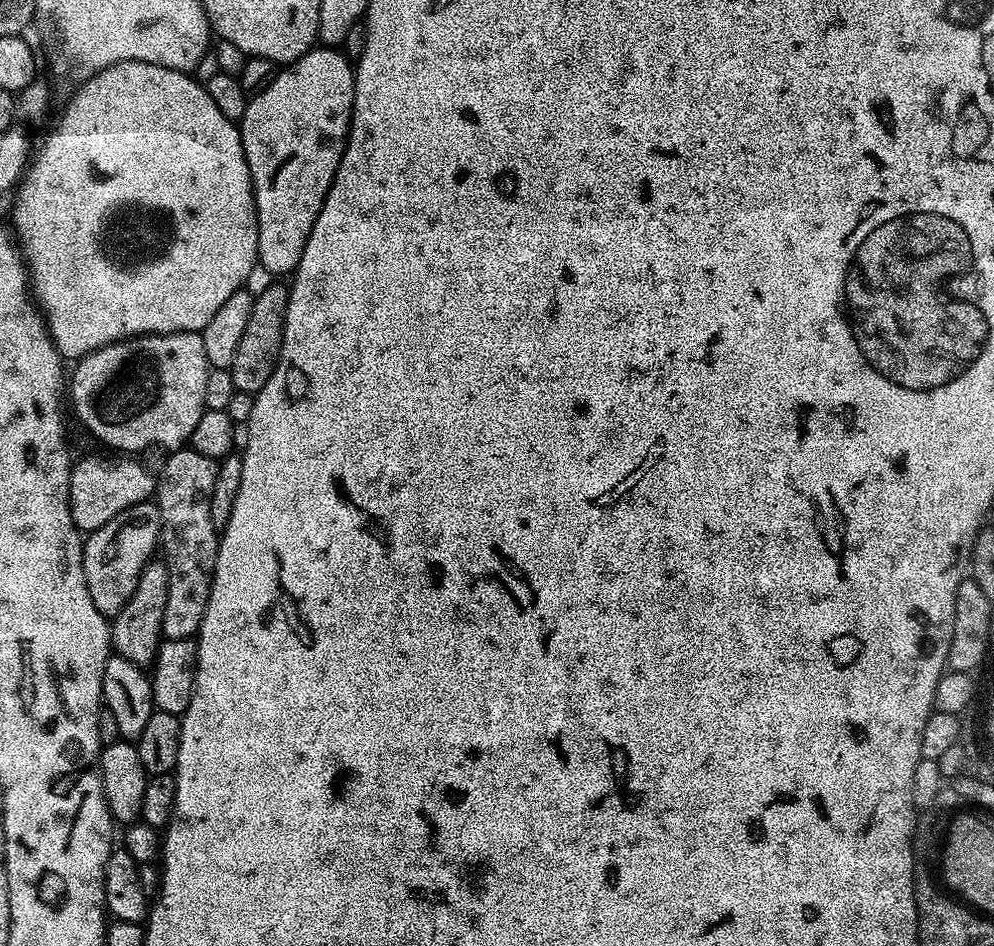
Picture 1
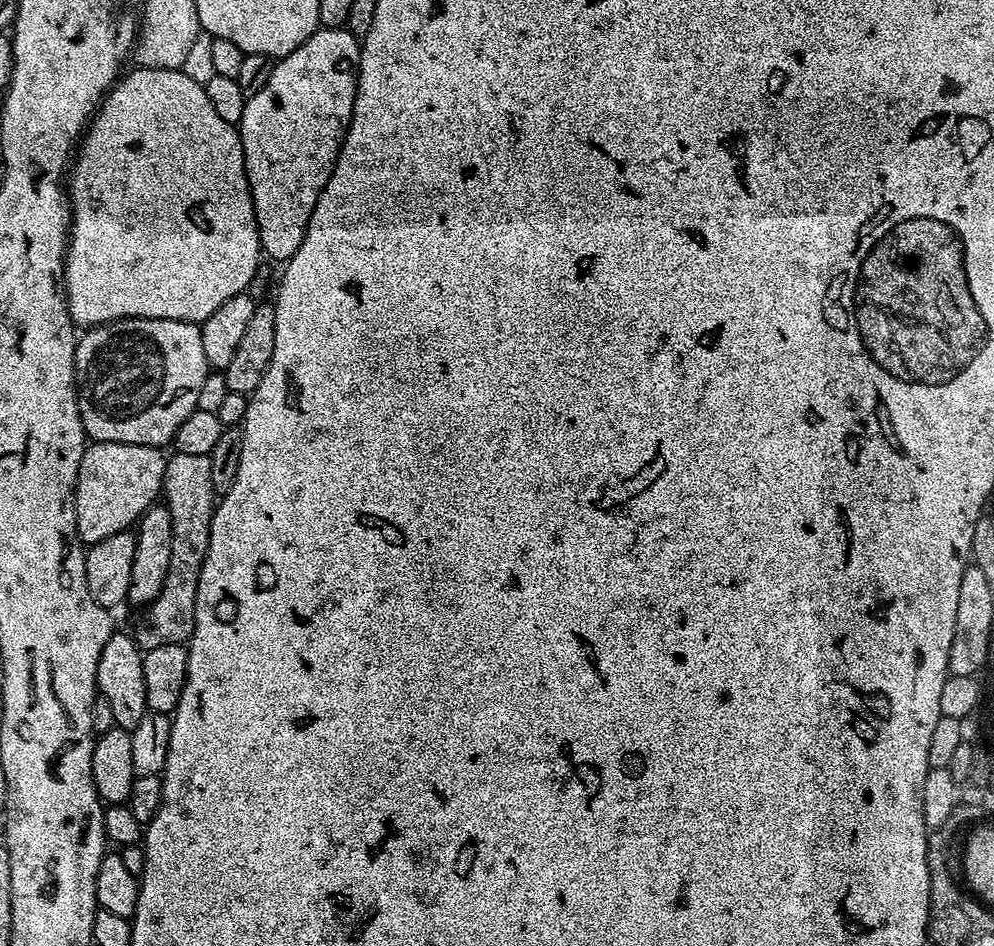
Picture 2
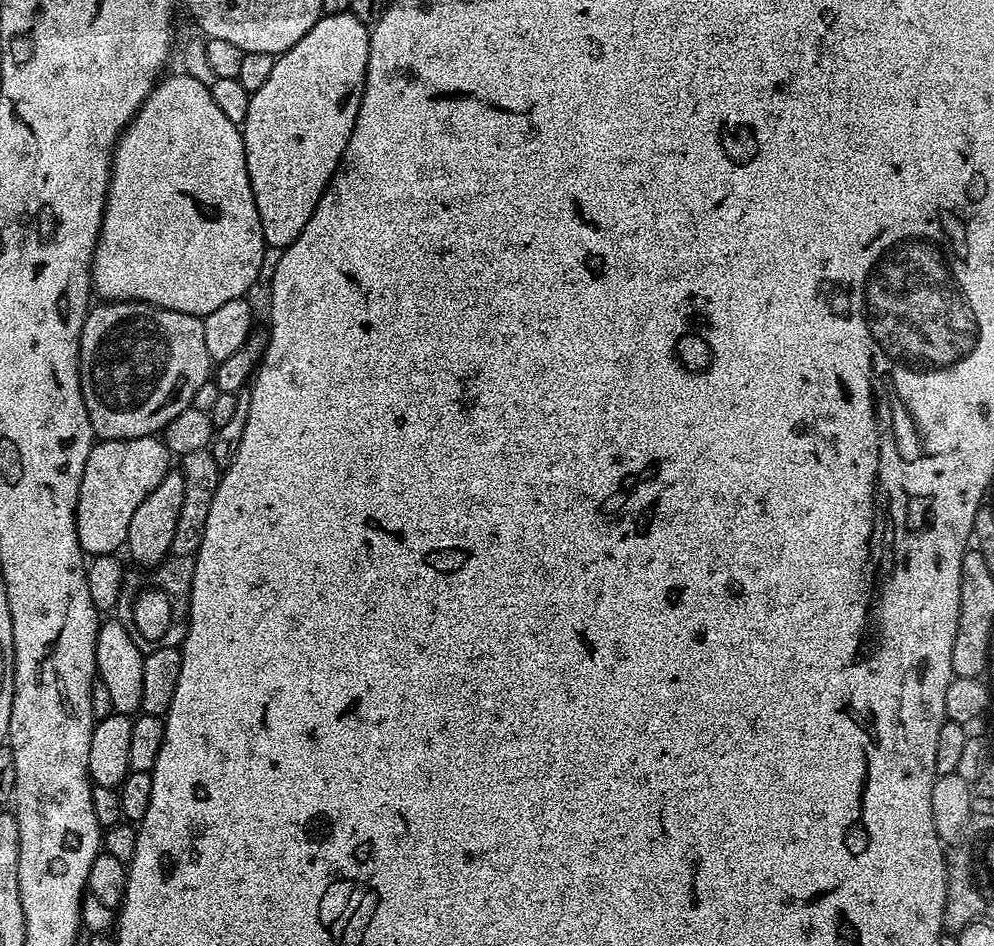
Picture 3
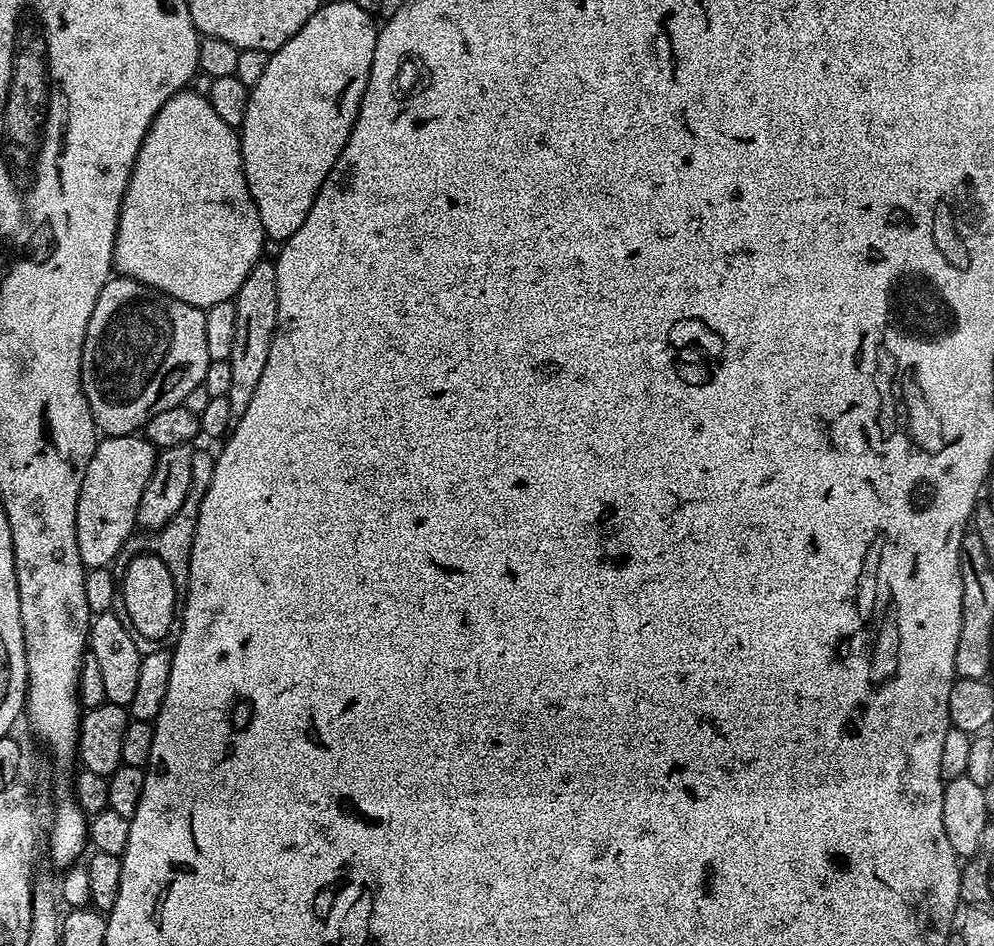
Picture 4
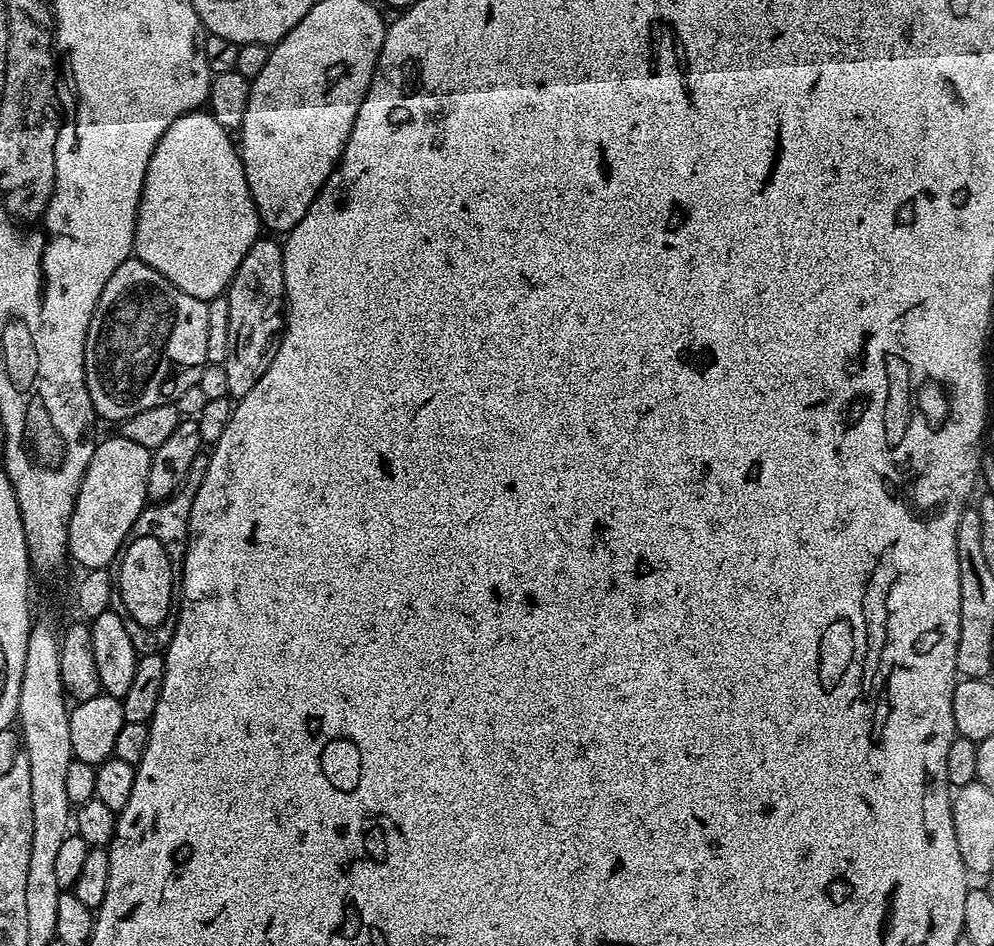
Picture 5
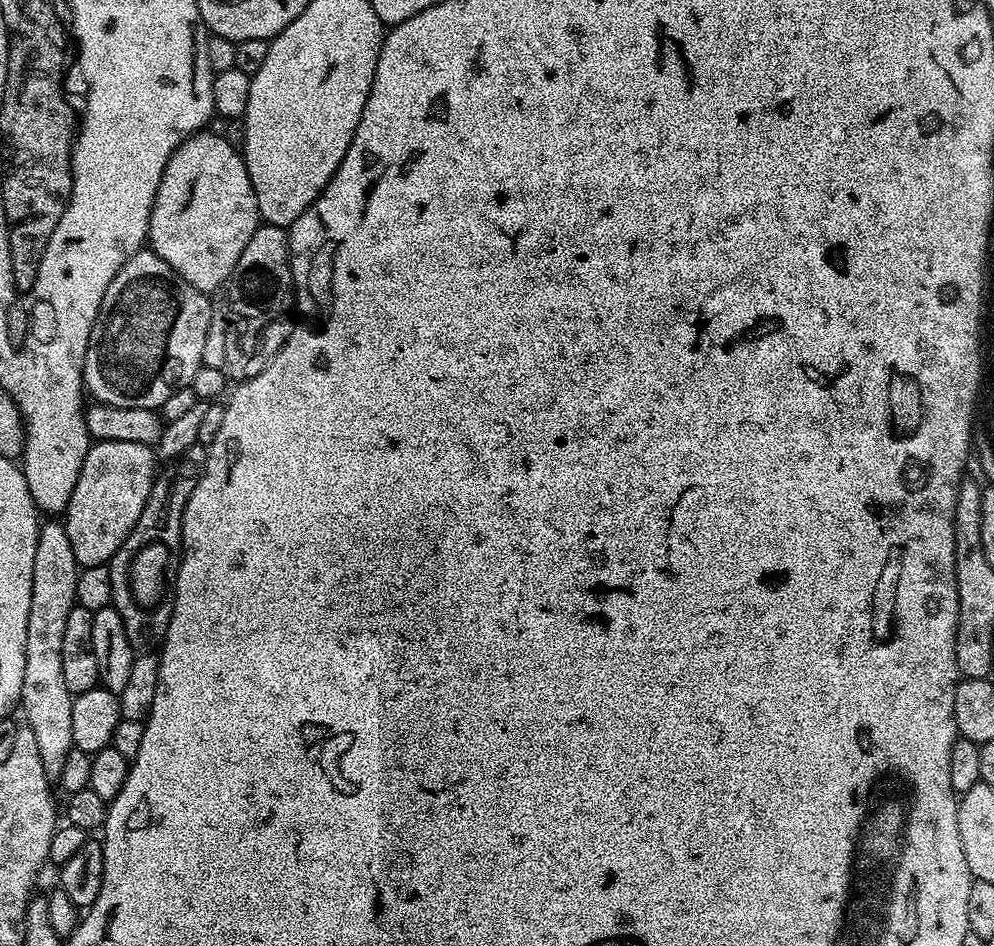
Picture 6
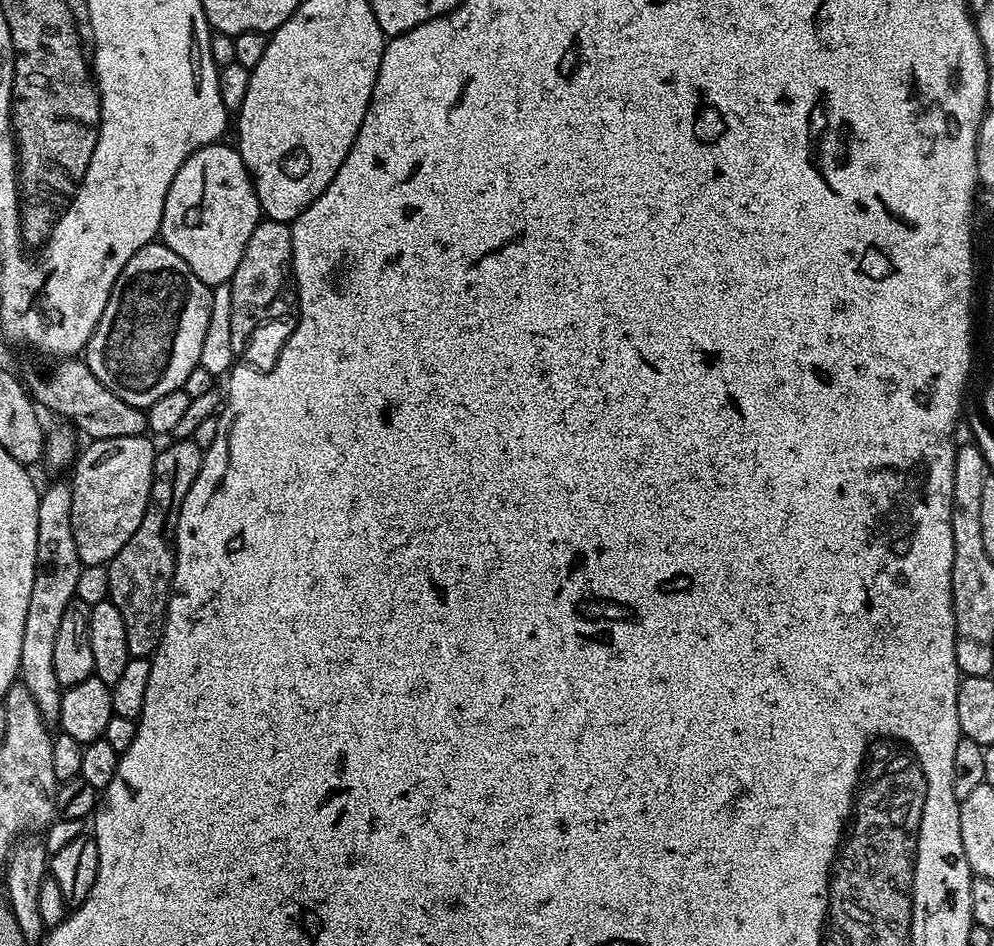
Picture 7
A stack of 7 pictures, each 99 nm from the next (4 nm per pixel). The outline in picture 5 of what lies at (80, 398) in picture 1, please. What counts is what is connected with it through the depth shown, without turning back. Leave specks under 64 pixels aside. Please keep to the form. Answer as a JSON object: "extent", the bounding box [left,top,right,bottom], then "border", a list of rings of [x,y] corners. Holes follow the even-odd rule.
{"extent":[84,258,208,422],"border":[[[129,258],[110,274],[110,282],[98,298],[98,306],[90,318],[84,351],[84,377],[97,417],[101,421],[122,422],[150,406],[162,406],[175,401],[182,390],[199,384],[202,370],[208,364],[206,334],[208,333],[208,306],[198,298],[190,298],[174,286],[158,270],[146,262]]]}

